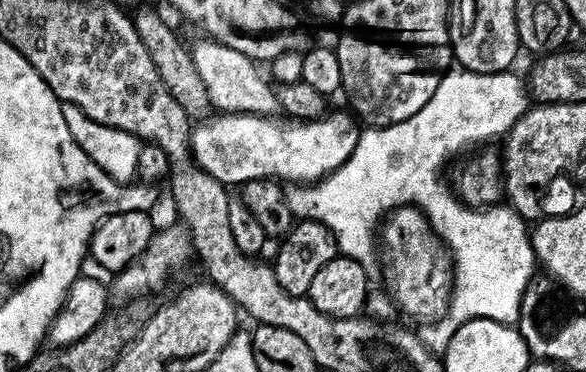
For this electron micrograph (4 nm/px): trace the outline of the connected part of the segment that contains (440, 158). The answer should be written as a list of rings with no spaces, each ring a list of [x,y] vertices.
[[[452,68],[443,75],[441,84],[437,84],[437,92],[429,96],[429,104],[425,104],[421,112],[413,112],[409,120],[401,120],[392,126],[364,129],[357,140],[357,148],[353,148],[345,164],[339,165],[333,173],[327,174],[318,182],[293,184],[286,189],[286,200],[294,219],[325,224],[337,240],[339,254],[356,260],[369,276],[374,275],[379,268],[377,231],[383,218],[395,208],[408,204],[418,206],[422,210],[437,237],[447,247],[453,263],[449,299],[451,318],[443,316],[422,327],[421,337],[428,350],[446,350],[447,341],[453,336],[456,328],[471,318],[488,318],[508,324],[519,321],[523,294],[527,291],[527,285],[533,281],[533,275],[536,273],[534,270],[537,270],[537,259],[535,249],[531,247],[528,223],[507,204],[486,208],[466,206],[459,201],[458,193],[443,183],[442,170],[447,158],[453,157],[454,154],[490,143],[487,142],[490,138],[502,139],[528,108],[529,94],[525,89],[524,79],[518,78],[515,72],[478,74],[472,70]]]

